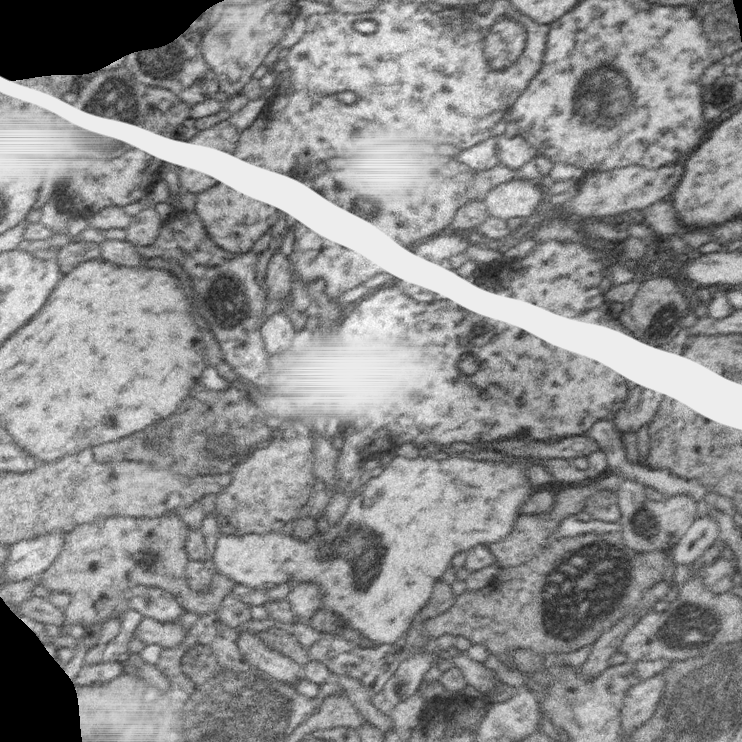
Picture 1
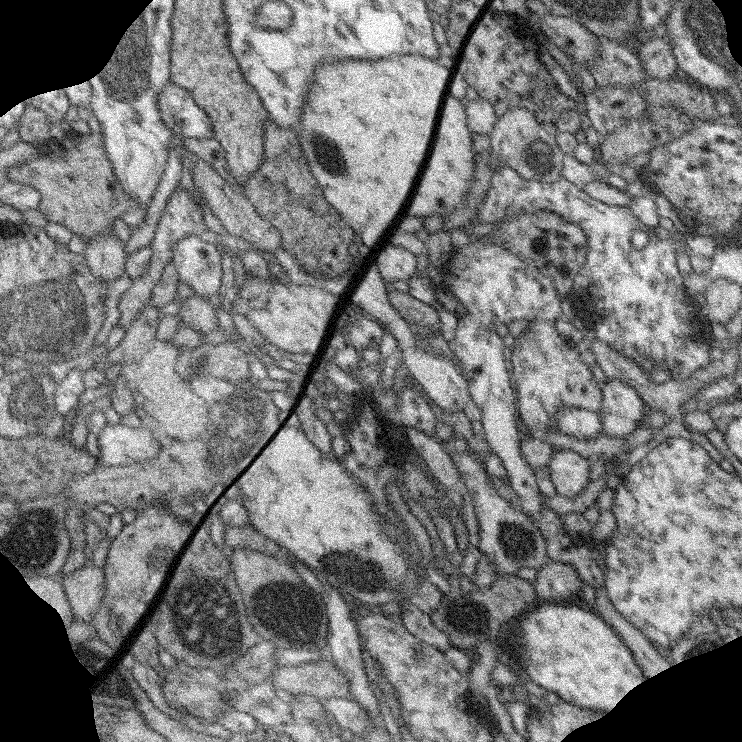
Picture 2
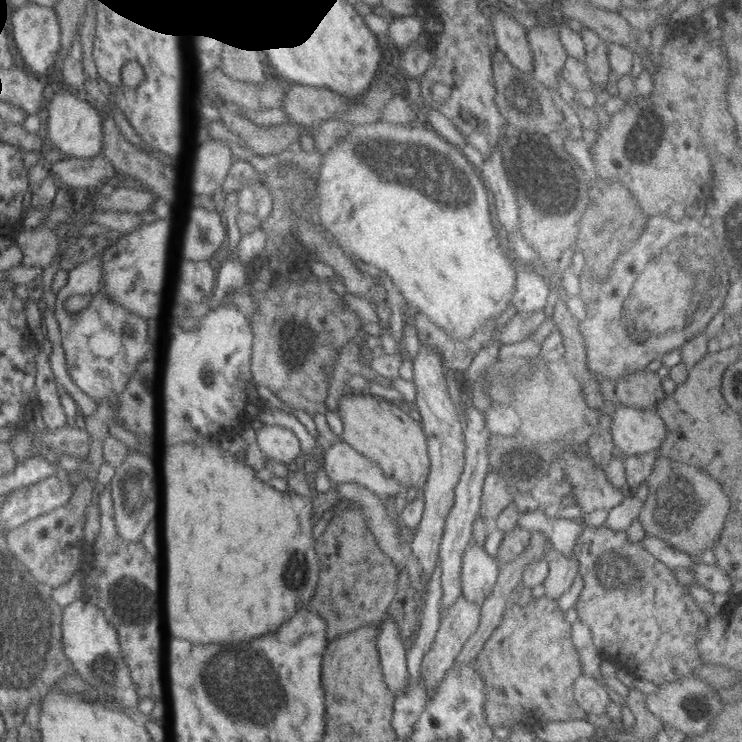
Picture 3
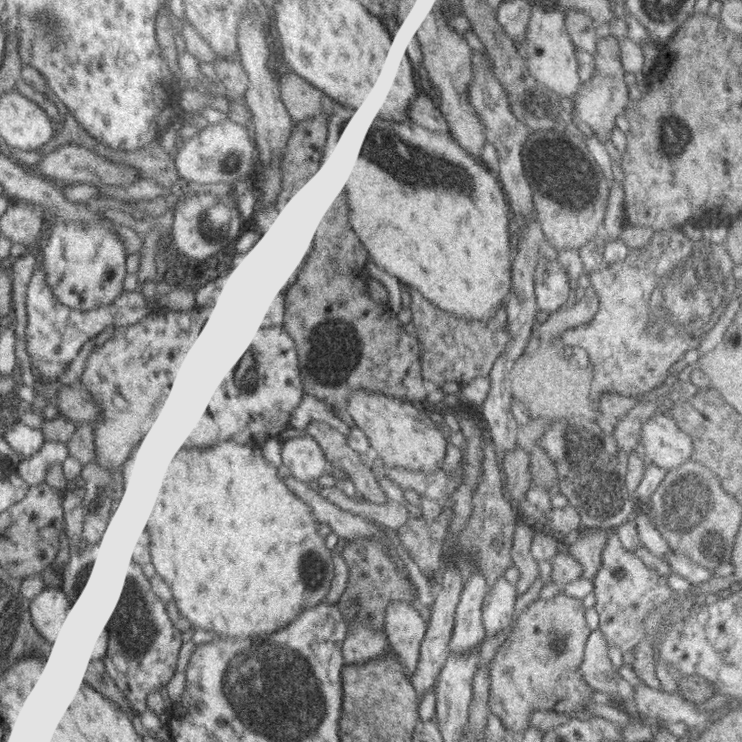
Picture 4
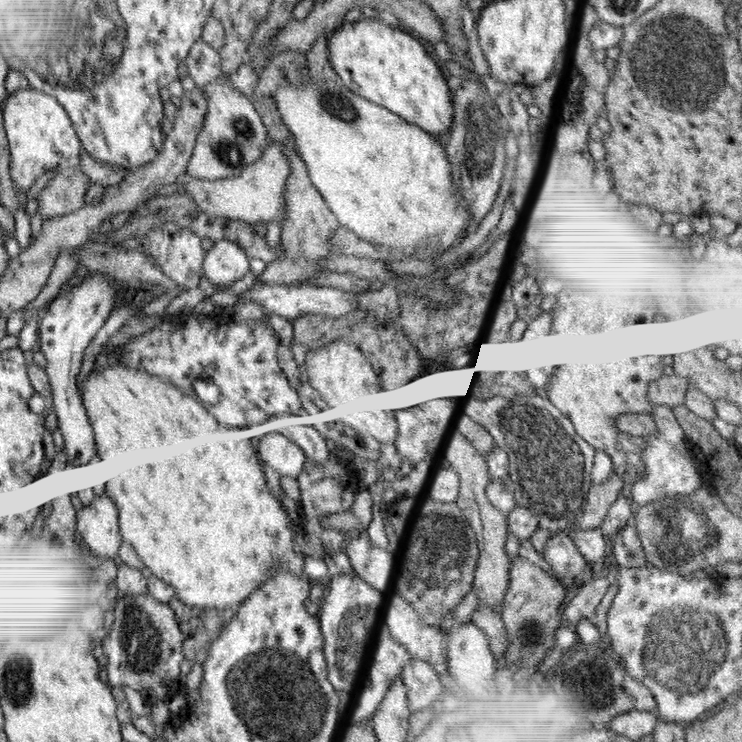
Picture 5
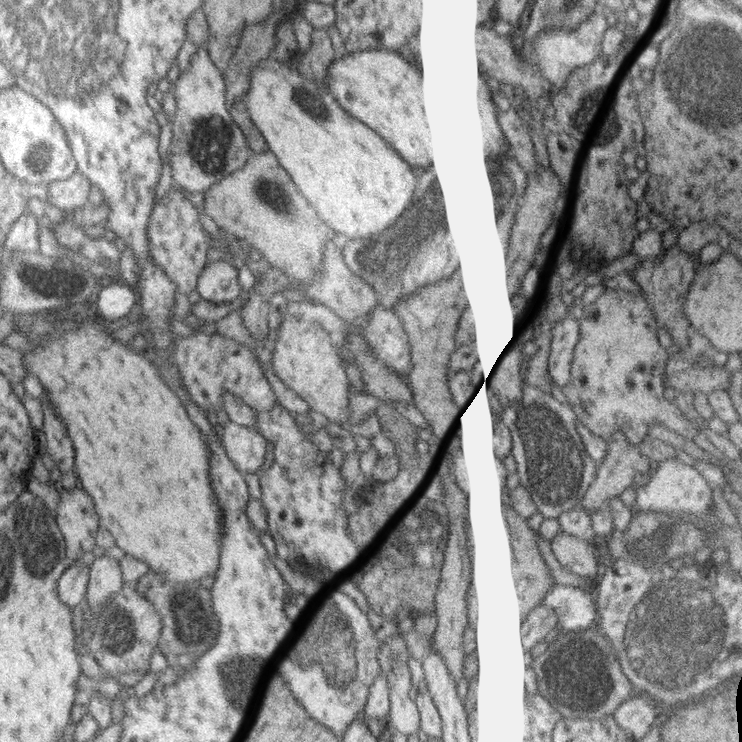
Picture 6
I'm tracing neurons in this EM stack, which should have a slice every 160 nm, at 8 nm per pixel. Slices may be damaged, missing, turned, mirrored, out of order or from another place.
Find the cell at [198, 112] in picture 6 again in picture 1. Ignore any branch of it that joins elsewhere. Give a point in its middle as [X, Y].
[518, 200]

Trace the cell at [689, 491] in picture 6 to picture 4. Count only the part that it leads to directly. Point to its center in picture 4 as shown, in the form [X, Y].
[664, 441]

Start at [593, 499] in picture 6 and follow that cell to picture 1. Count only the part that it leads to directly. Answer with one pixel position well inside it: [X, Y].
[168, 636]

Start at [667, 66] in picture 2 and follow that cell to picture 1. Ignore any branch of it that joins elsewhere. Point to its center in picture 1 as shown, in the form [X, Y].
[163, 59]

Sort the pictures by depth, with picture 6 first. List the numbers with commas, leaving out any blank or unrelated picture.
6, 5, 4, 3, 2, 1

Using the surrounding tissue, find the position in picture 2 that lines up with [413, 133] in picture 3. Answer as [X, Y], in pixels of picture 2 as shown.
[423, 605]

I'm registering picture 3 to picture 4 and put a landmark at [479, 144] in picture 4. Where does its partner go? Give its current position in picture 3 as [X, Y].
[455, 139]

